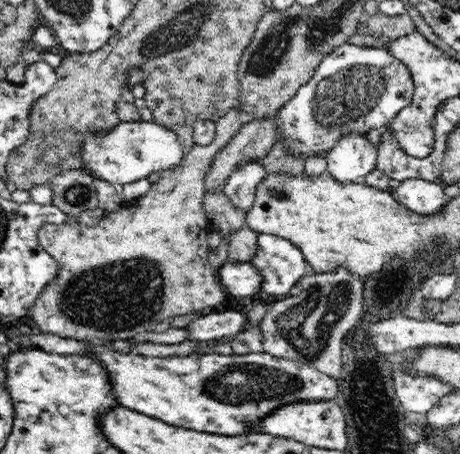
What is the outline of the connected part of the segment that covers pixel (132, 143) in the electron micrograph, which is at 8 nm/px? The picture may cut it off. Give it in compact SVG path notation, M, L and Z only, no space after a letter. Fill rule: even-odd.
M133 121L120 122L115 129L109 129L104 136L89 136L84 143L84 161L82 170L89 170L91 176L98 176L100 179L108 181L116 186L125 183L134 182L140 179L148 178L151 173L168 172L171 169L177 169L185 157L185 149L177 134L165 126L155 124L154 122Z

